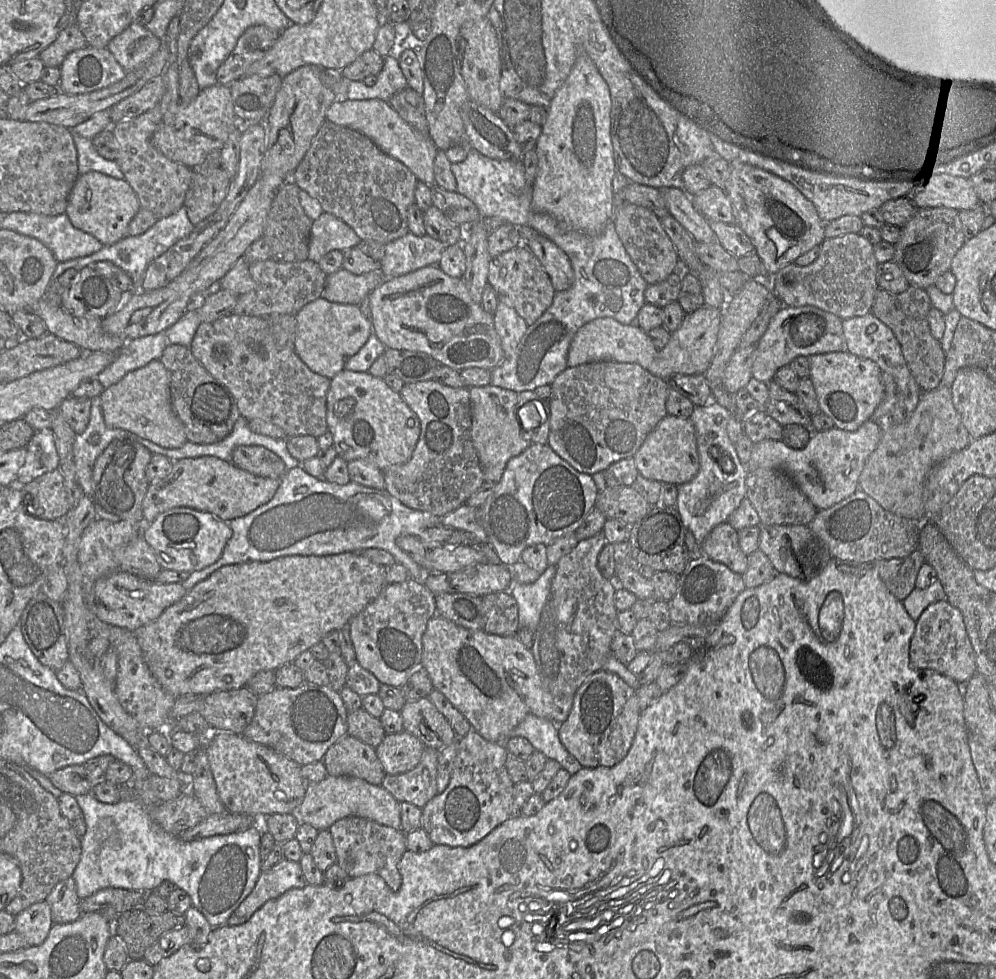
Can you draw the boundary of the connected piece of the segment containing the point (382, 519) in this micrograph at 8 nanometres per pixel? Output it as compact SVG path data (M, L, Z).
M100 395L91 398L89 423L83 433L76 435L73 444L76 477L85 495L91 497L92 494L92 472L96 459L112 441L125 438L136 441L152 454L164 455L171 461L214 456L231 462L233 451L238 446L262 446L280 457L288 469L281 478L275 495L268 503L243 517L225 521L232 529L232 537L227 542L221 557L214 564L191 572L188 579L181 583L187 591L226 565L267 562L293 555L328 556L345 552L362 552L370 548L389 552L397 564L407 568L412 579L423 581L424 569L397 546L396 540L405 535L418 536L423 530L440 524L441 518L405 506L385 489L378 490L352 481L346 485L338 485L314 478L290 455L287 450L288 439L274 439L254 433L249 428L248 420L242 416L236 421L229 436L220 442L199 445L186 441L180 448L168 449L128 431L109 428L104 422Z

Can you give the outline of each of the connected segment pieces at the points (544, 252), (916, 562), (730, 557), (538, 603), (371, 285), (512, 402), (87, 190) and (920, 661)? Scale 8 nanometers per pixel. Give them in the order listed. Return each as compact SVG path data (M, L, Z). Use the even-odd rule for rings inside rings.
M522 226L522 244L539 260L555 291L568 290L574 283L574 271L568 255L546 236Z
M919 549L904 558L880 560L875 563L880 578L897 599L903 601L915 588L925 557Z
M728 522L716 526L700 547L700 554L743 575L748 568L748 556L739 546L739 535Z
M548 565L534 583L521 584L513 582L511 578L509 592L518 604L519 629L529 628L534 632L538 627L542 611L550 597L555 573L556 566Z
M340 268L326 277L321 298L333 303L359 305L385 280L380 268L362 275Z
M491 384L469 388L471 441L486 482L498 483L507 463L531 445L531 442L523 437L523 431L515 413L518 394Z
M90 171L76 179L68 197L65 214L73 227L94 236L105 246L127 236L129 223L140 208L135 192L125 179Z
M947 600L930 604L916 621L910 643L910 661L919 669L932 669L964 684L977 673L976 653L967 634L961 611Z

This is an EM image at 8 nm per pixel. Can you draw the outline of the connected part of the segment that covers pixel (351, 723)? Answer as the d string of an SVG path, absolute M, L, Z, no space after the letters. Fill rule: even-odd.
M360 708L348 713L348 735L368 744L374 749L383 741L386 733L379 719Z

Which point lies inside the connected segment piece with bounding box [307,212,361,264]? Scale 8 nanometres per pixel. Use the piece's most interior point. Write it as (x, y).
(328, 232)

